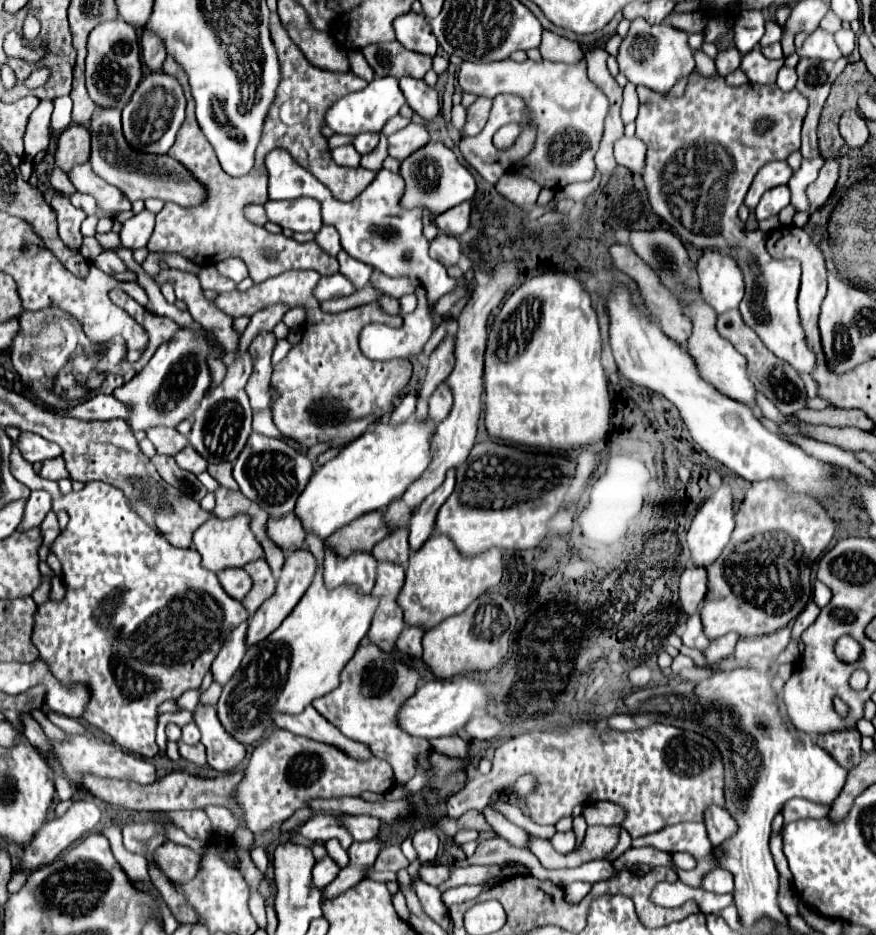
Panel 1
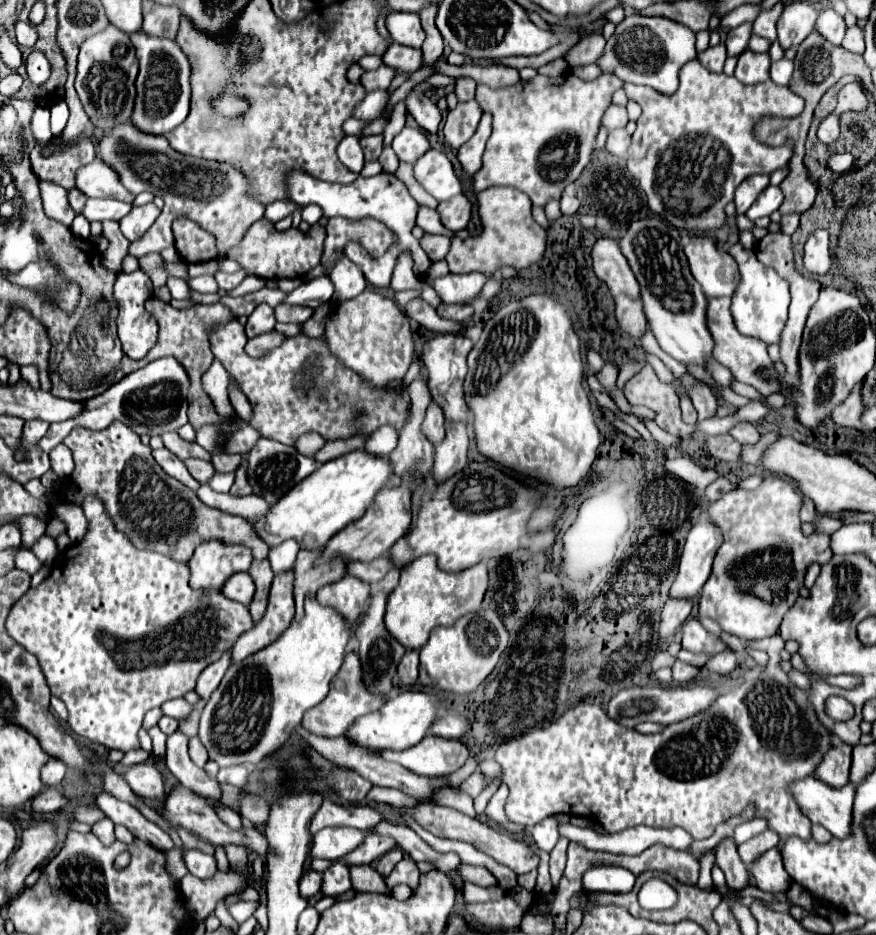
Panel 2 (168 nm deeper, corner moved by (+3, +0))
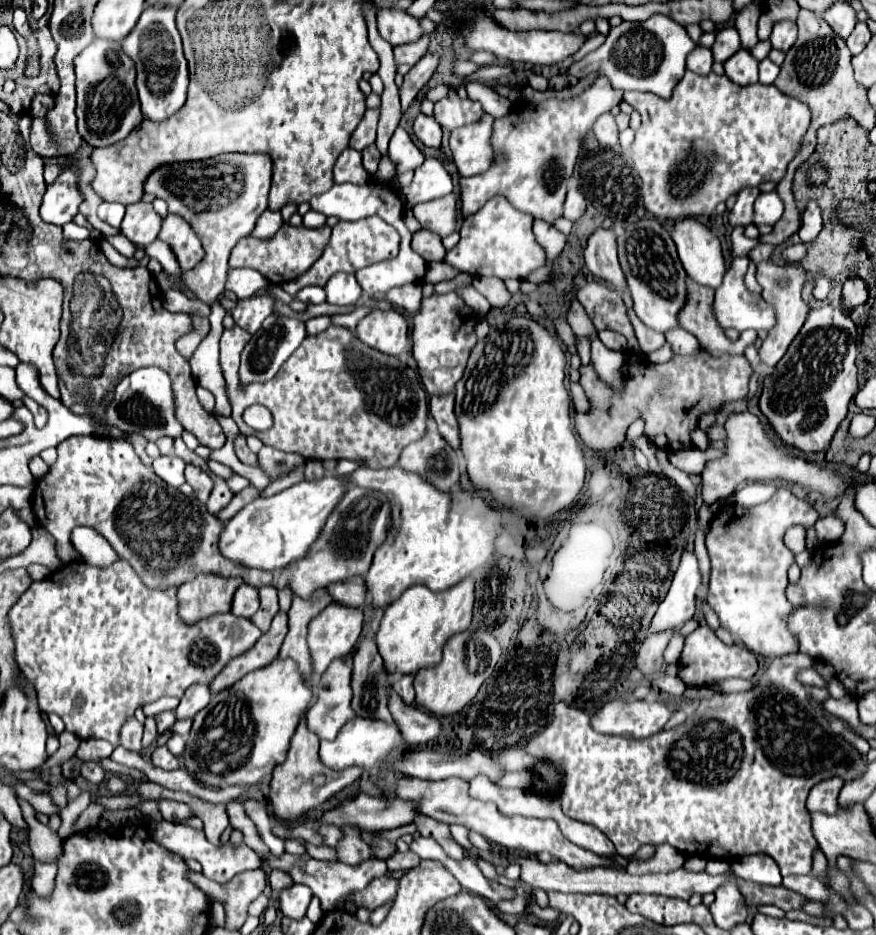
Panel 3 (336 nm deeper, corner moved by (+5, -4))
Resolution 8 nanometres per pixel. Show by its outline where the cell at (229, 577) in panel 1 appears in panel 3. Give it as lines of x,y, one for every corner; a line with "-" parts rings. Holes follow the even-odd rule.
250,584
238,586
238,590
234,592
234,598
232,598
232,612
236,616
250,618
258,610
258,606
260,606
258,590
254,586
250,586

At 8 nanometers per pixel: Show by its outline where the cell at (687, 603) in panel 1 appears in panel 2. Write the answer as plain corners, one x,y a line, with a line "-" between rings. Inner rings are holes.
668,600
662,610
662,620
658,628
660,640
666,642
668,638
672,638
678,632
678,628
688,620
690,610
692,610
690,600

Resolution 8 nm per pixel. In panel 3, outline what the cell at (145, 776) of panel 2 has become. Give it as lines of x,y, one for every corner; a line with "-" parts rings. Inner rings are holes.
158,800
158,808
160,808
164,820
170,820
170,822
182,822
192,816
190,808
176,800

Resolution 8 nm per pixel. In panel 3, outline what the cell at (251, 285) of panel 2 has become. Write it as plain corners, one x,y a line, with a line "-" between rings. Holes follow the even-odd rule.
252,296
246,300
238,300
230,310
234,322
250,334
256,334
262,322
272,314
272,298
268,296

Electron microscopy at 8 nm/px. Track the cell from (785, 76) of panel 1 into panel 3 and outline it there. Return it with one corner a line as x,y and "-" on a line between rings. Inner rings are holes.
768,58
760,62
760,82
762,84
774,84
774,80
778,78
778,72
780,72
780,68
774,62
770,62

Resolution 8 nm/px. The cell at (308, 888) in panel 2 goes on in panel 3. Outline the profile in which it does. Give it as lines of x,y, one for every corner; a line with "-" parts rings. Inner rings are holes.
294,884
292,888
286,888
280,894
282,914
288,918
302,918
306,914
310,900
312,900
310,888
304,884

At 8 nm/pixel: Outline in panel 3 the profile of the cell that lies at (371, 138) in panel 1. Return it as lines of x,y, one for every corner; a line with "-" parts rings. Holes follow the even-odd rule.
370,144
368,148
362,150
362,162
364,162
364,168
374,174
378,170
378,164
380,164
380,152
376,148
376,144

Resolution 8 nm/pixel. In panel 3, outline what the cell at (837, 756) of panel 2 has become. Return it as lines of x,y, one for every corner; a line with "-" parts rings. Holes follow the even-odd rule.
838,776
818,782
810,790
810,796
808,796
808,802
806,802
808,810
810,812
836,812
838,794
840,794
842,786
844,786
844,780
838,778

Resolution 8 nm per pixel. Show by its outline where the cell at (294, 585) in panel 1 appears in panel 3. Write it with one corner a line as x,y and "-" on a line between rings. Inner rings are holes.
280,610
272,620
270,630
264,632
248,652
230,660
230,664
226,664
226,668
222,668
222,672
212,680
210,684
212,694
224,688
230,688
230,684
234,684
234,680
240,680
246,672
252,672
270,664
270,660
278,656
286,632
288,632
288,614

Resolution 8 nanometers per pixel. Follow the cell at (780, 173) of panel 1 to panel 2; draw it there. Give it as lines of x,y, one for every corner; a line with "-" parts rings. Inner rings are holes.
758,174
758,176
750,176
748,180
744,180
738,188
736,188
736,196
734,196
734,204
736,204
736,214
744,214
754,200
758,198
758,194
770,184
770,176
766,174

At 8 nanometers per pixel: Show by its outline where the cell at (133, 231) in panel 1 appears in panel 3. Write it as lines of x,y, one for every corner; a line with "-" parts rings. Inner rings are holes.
136,202
132,206
126,206
126,216
122,220
122,234
140,246
150,246
160,232
162,218
154,212
152,204

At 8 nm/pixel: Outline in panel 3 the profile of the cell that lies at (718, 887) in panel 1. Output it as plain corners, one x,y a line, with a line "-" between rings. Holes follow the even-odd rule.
710,858
708,859
705,871
713,876
723,874
730,867
730,863
727,861
726,859

